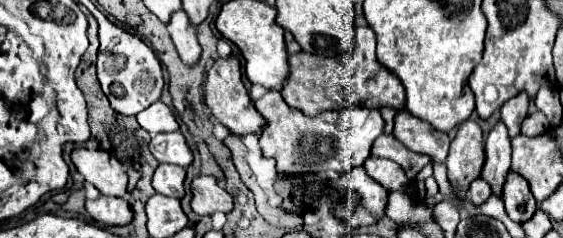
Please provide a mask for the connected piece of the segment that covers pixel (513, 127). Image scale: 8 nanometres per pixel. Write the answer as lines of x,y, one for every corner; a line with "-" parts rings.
525,93
509,99
501,107
501,121
505,123
511,139
513,139
513,135
519,135
519,129
521,129
521,123
525,119
527,111
529,111
529,97

